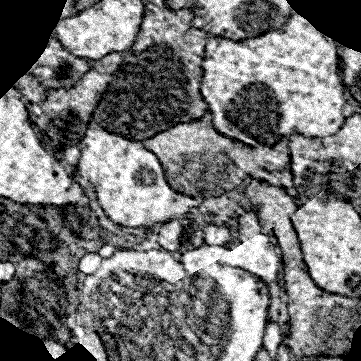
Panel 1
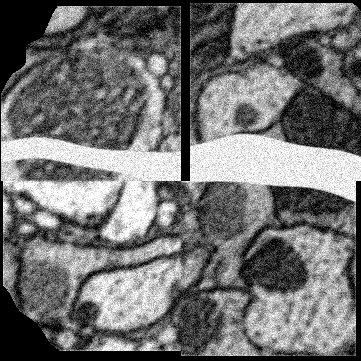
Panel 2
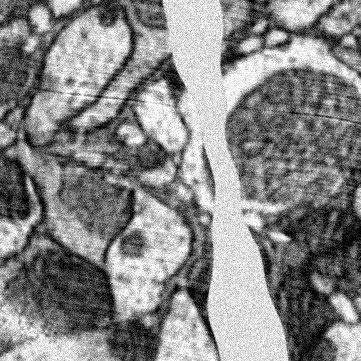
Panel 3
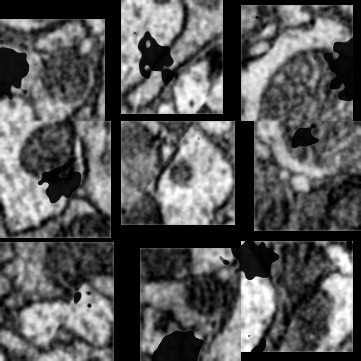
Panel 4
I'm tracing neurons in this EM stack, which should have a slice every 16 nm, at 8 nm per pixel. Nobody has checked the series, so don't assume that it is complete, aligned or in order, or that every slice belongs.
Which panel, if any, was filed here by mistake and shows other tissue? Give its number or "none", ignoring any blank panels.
none

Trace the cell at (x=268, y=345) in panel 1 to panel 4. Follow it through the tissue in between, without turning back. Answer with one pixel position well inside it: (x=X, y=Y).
(x=261, y=48)

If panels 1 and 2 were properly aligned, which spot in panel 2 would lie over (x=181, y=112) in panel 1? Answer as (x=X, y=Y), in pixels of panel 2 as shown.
(x=286, y=202)

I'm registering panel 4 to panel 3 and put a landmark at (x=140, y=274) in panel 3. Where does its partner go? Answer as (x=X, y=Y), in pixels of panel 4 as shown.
(x=190, y=204)

